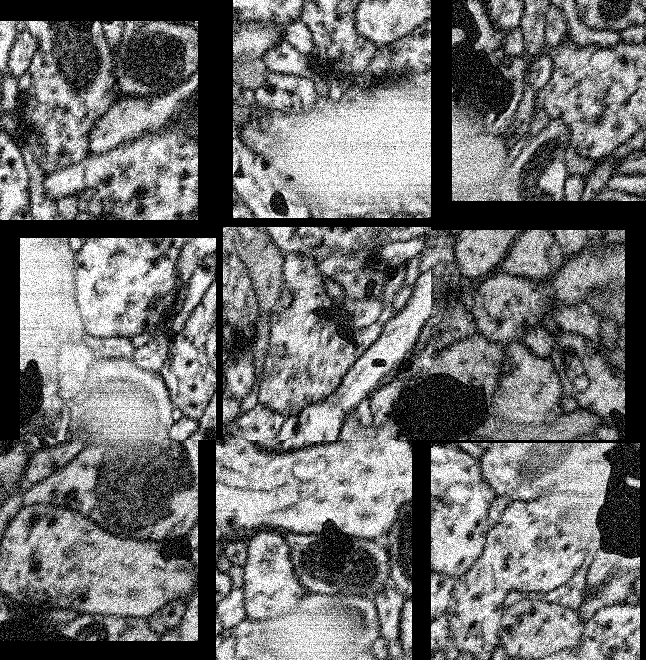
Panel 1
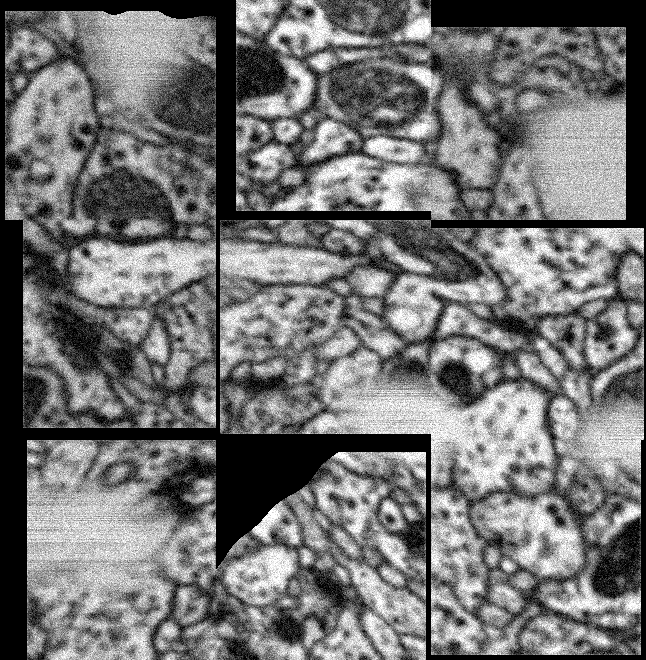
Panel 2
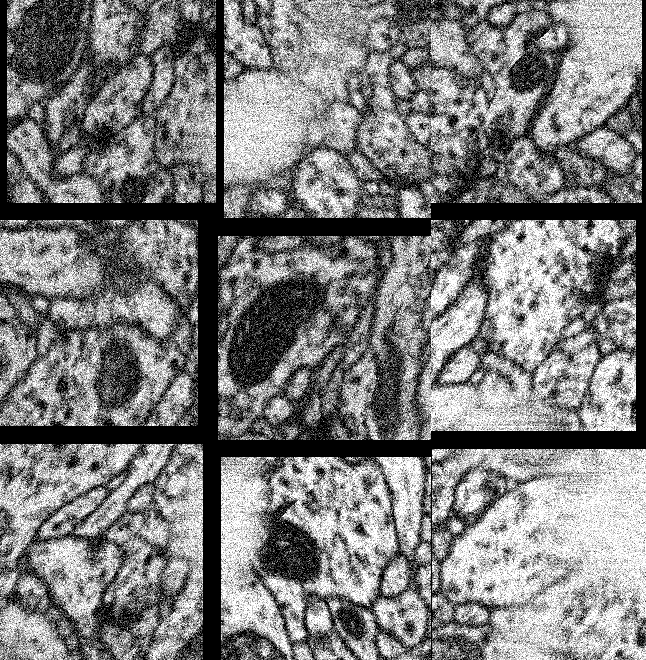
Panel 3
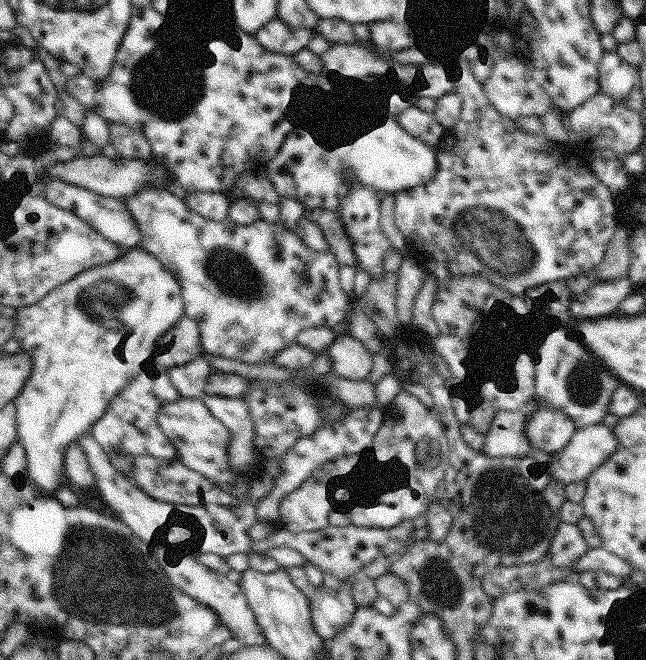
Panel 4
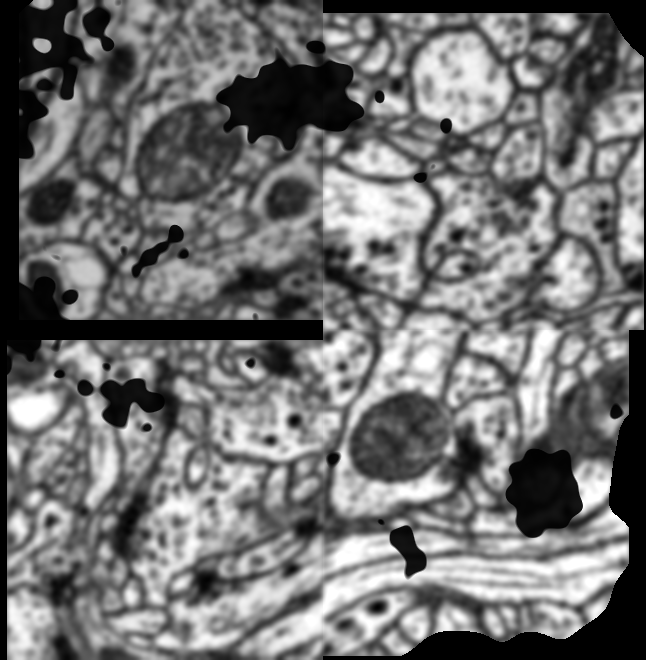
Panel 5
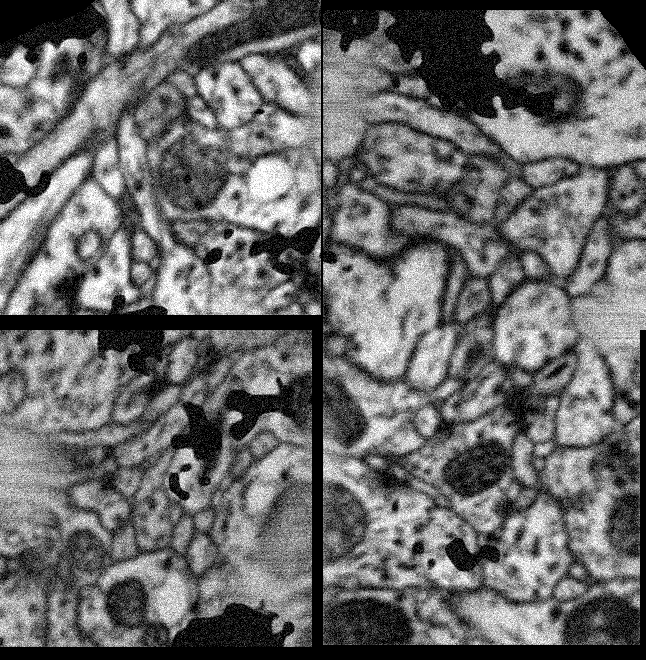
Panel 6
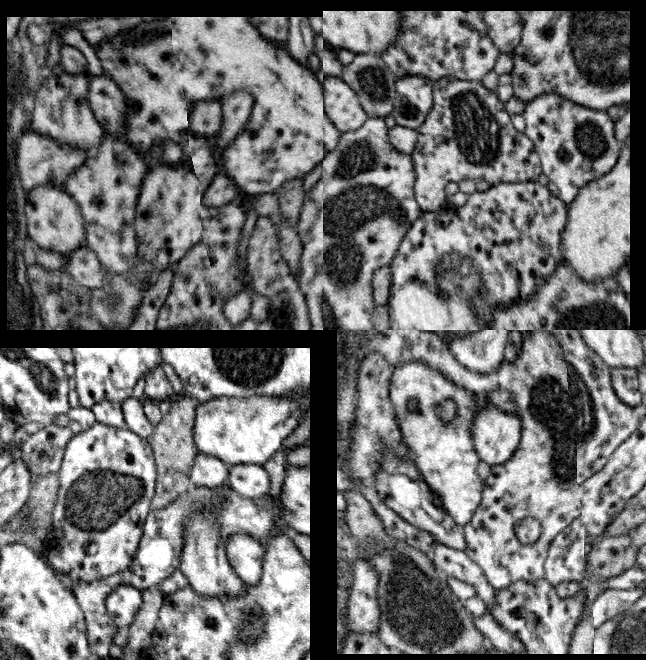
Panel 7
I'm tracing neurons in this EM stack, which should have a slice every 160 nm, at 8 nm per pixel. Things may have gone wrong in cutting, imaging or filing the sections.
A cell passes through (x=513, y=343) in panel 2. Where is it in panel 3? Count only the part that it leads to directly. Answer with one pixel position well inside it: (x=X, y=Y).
(x=436, y=481)

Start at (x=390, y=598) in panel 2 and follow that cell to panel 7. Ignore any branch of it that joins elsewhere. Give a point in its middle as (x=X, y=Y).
(x=569, y=459)

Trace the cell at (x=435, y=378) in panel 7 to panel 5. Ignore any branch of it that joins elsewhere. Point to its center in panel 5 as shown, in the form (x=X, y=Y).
(x=207, y=618)

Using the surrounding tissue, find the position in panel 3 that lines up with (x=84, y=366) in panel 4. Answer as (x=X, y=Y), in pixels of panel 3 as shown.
(x=93, y=239)

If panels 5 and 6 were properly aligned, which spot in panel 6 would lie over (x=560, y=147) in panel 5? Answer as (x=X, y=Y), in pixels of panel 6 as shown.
(x=531, y=222)

